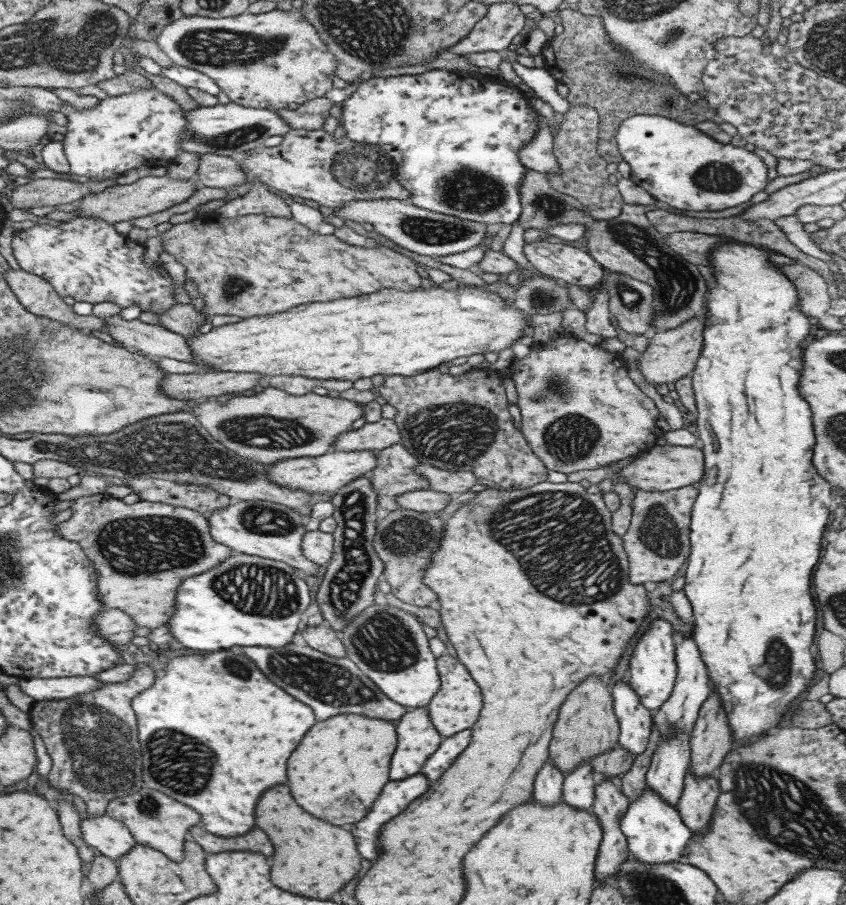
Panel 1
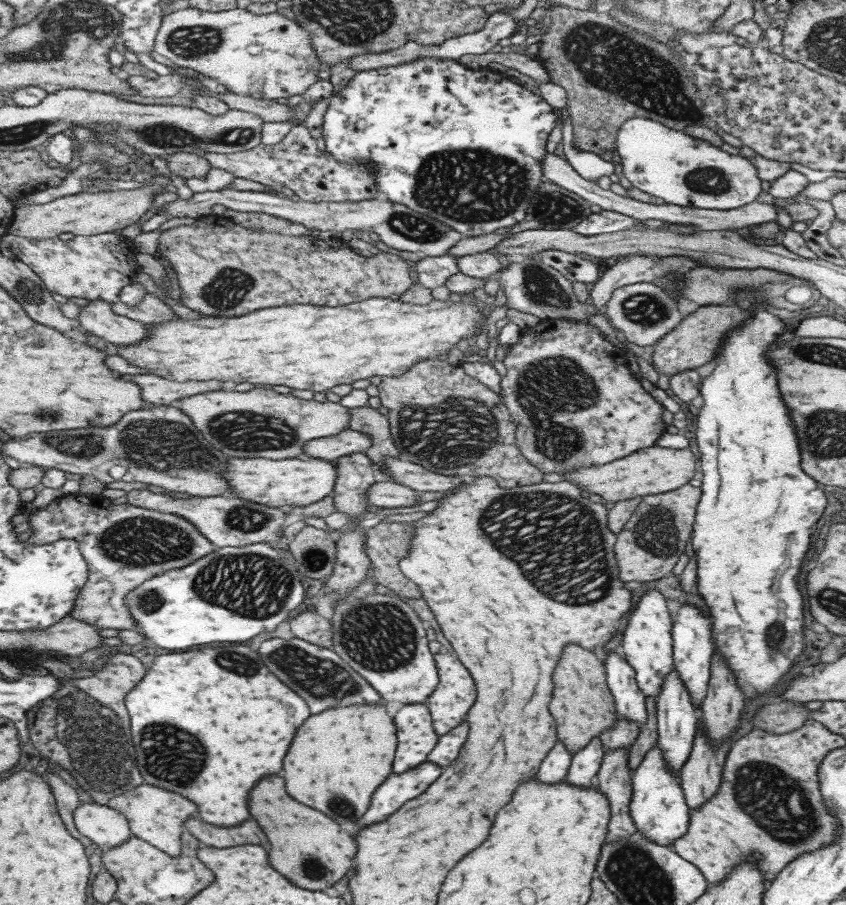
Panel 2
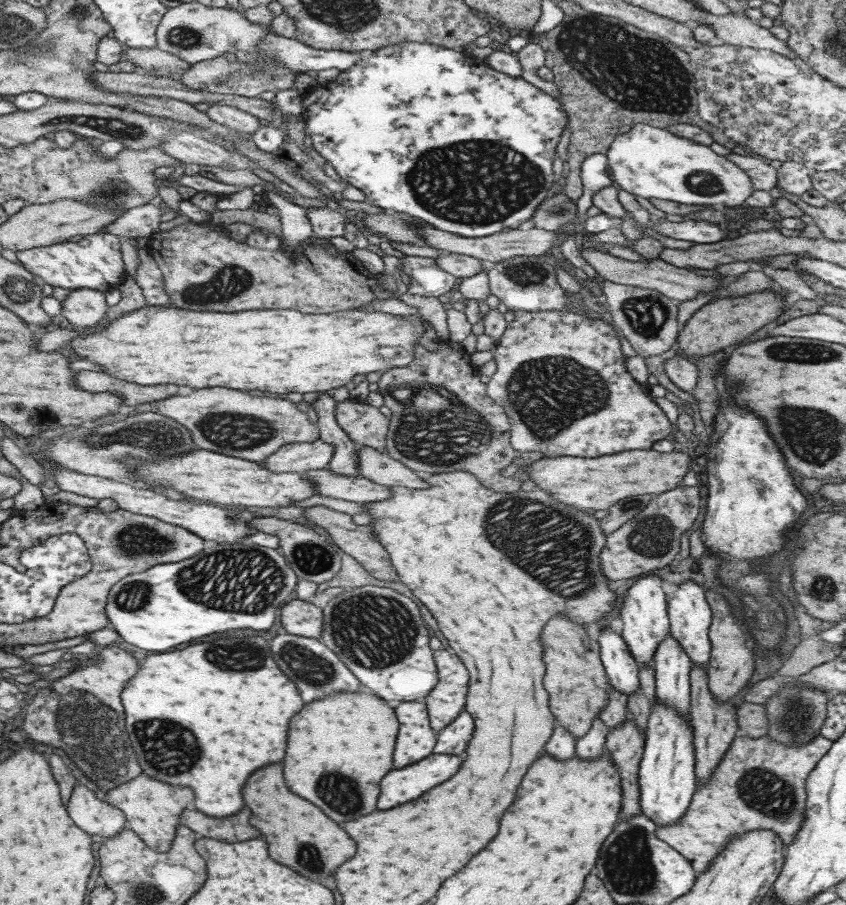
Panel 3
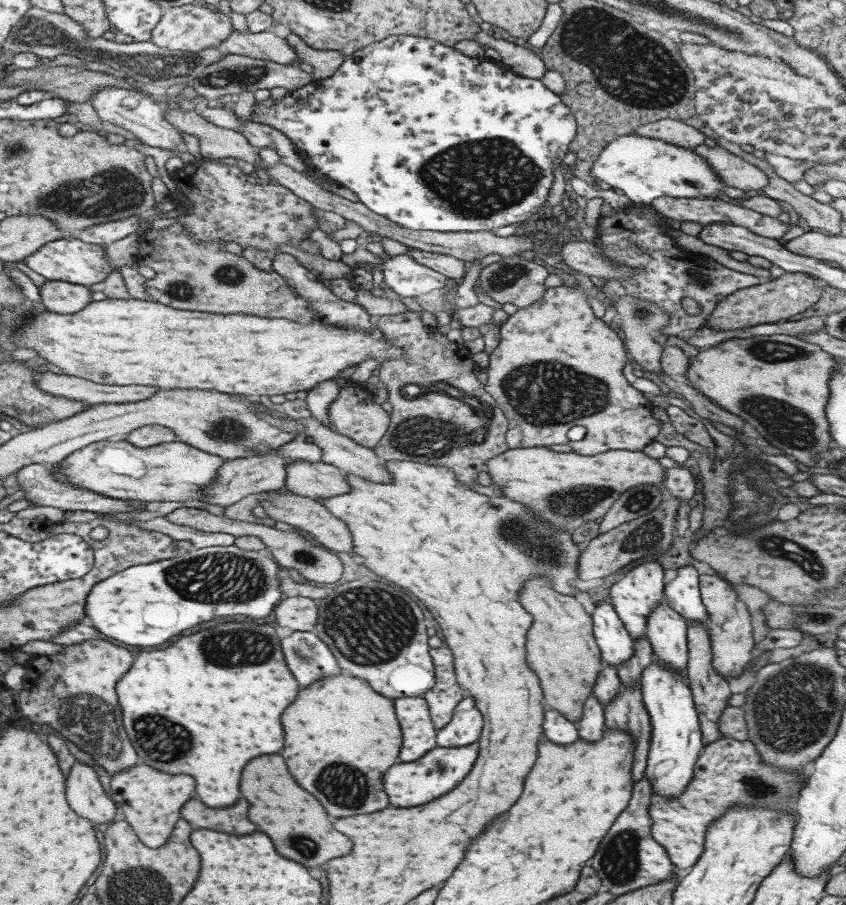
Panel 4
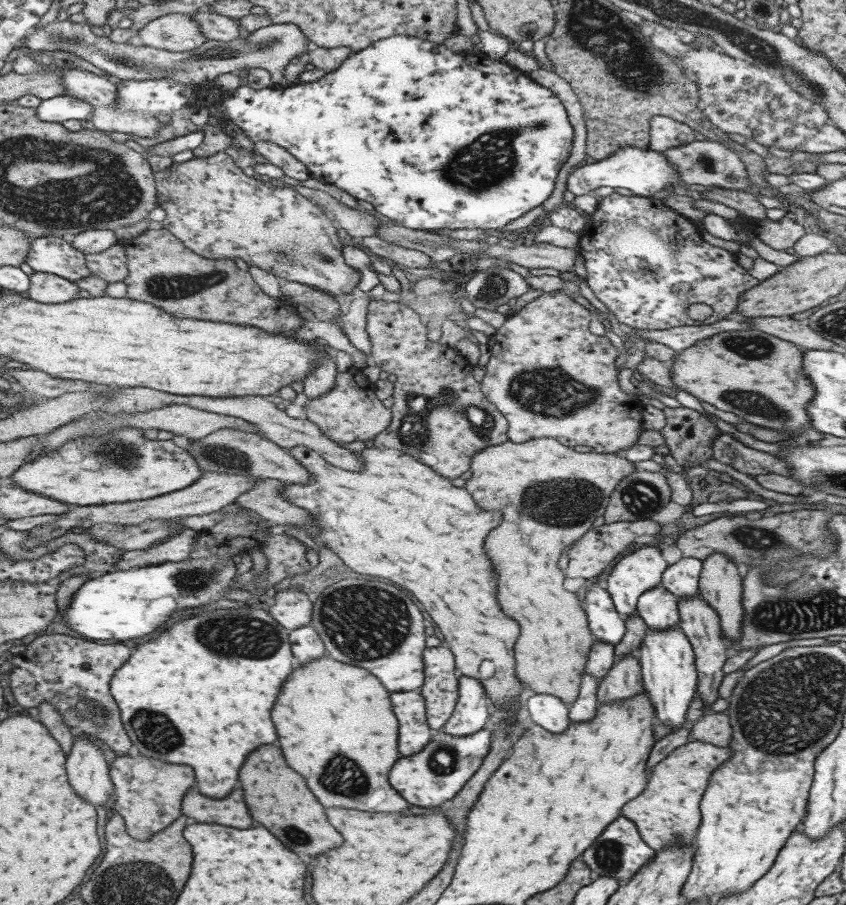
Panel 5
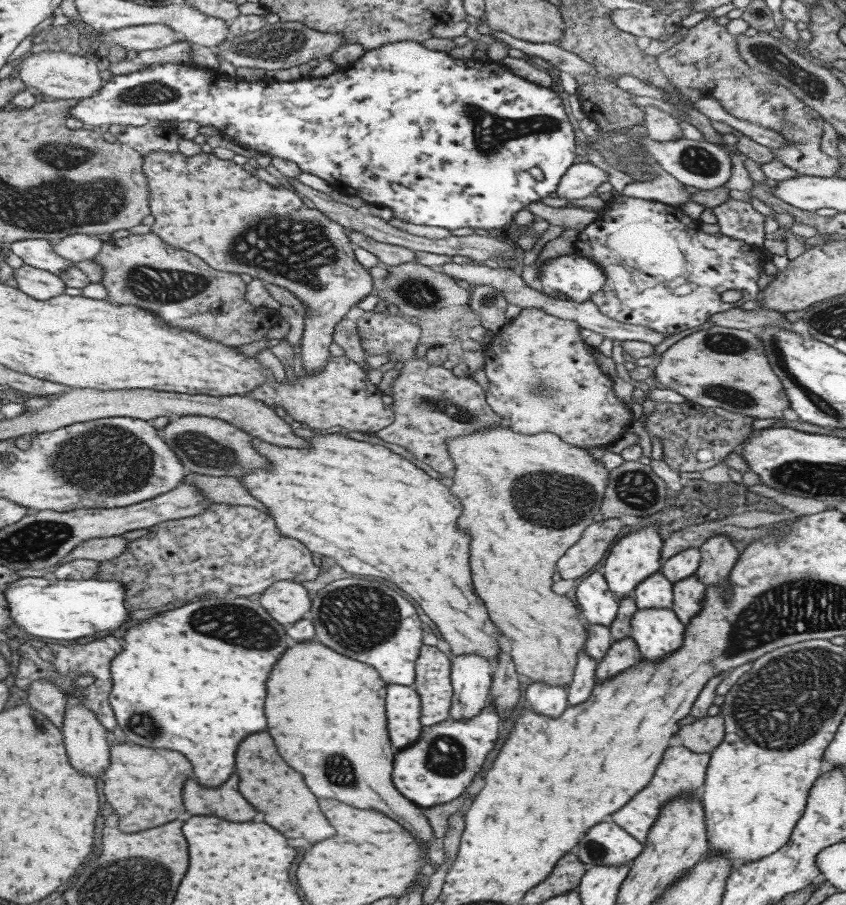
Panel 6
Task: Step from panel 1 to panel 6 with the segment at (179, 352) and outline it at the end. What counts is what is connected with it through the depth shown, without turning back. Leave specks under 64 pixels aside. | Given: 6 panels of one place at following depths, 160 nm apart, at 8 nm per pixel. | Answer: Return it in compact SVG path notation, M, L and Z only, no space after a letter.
M24 263L15 269L15 280L19 289L37 300L49 300L65 292L65 281L59 275L33 267Z

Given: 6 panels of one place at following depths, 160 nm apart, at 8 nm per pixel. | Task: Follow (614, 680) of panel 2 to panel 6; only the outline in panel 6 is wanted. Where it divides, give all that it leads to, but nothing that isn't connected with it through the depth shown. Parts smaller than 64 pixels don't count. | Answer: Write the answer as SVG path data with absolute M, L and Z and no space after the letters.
M599 570L593 571L578 582L575 591L576 607L588 623L608 628L618 610L618 602L613 595L602 573Z

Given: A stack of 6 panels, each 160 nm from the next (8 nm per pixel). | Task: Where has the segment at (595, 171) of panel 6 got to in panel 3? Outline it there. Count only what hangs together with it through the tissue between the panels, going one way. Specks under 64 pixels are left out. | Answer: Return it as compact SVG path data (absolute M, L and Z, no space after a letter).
M633 124L629 132L614 136L604 155L610 177L621 189L641 198L733 207L739 206L753 191L750 178L724 156L713 153L703 144L645 124Z

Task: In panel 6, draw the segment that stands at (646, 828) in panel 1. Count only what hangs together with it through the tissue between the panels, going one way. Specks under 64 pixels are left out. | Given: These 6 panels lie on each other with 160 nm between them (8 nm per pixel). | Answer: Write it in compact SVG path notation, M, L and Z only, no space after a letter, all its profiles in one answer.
M667 608L635 610L629 619L631 638L643 659L656 663L682 643L684 624Z

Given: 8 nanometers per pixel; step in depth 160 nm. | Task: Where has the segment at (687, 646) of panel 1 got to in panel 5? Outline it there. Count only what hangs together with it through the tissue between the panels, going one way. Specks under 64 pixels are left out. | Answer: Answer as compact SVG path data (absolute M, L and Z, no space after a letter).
M681 557L674 564L667 565L662 572L660 585L678 599L693 598L698 592L701 565L699 559Z

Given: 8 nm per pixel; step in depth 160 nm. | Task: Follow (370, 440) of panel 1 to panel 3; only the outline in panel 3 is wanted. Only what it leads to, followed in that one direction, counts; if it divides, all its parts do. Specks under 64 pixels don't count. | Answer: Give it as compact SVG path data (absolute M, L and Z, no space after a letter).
M317 438L311 442L284 444L258 464L271 473L299 473L326 468L333 447Z

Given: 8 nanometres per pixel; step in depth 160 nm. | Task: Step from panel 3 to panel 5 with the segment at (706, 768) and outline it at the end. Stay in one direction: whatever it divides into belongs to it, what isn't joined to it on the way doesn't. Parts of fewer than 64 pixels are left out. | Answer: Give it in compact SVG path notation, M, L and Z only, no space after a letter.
M698 592L693 598L680 598L677 603L679 612L677 628L687 637L694 654L694 667L696 670L696 691L704 704L705 712L710 712L710 704L717 699L717 688L724 674L722 668L729 655L728 649L722 639L717 614L701 600Z

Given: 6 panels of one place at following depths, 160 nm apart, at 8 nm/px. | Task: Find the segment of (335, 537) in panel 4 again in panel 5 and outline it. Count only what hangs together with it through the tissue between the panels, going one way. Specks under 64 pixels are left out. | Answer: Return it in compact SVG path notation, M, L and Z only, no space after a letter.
M257 479L245 494L237 496L235 503L256 512L271 525L285 524L301 529L303 526L315 526L312 516L307 516L308 512L281 497L283 487L279 480Z

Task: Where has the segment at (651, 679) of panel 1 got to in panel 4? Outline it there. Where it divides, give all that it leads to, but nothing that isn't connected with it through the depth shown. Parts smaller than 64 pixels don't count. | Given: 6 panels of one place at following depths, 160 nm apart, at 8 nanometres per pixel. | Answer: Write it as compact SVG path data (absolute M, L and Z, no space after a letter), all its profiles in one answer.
M642 561L641 564L625 572L620 580L609 587L608 596L615 615L619 617L633 642L635 639L645 637L646 618L653 612L653 608L657 608L657 604L661 604L664 600L662 578L663 569L657 561Z

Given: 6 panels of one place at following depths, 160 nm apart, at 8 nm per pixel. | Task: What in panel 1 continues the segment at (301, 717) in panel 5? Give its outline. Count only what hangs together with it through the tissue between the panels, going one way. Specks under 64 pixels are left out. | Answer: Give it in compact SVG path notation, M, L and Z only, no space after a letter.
M335 715L329 720L315 722L309 732L301 738L297 748L291 752L287 760L287 786L293 800L309 814L313 814L319 820L325 820L335 826L351 824L361 820L361 816L369 810L373 800L377 798L381 786L389 780L389 760L395 750L397 742L396 731L393 722L386 720L371 720L363 715Z

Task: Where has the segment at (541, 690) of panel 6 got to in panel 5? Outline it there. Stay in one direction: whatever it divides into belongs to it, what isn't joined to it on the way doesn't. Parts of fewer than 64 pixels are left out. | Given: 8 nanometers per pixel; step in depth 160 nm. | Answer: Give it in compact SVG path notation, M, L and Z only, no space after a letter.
M535 694L525 702L525 708L529 712L529 718L549 732L563 732L563 728L569 724L567 708L556 696Z

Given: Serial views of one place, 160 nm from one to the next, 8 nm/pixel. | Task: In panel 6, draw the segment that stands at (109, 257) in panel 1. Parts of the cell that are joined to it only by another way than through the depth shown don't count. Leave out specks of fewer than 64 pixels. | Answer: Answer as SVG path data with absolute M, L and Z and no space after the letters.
M45 239L20 240L8 244L10 250L20 257L25 263L47 270L55 275L67 272L69 268L77 264L72 260L67 260L56 252L55 242Z

